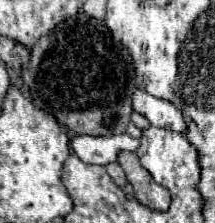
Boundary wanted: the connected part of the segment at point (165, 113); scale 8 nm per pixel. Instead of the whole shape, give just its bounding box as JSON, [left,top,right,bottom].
[133,88,185,134]

